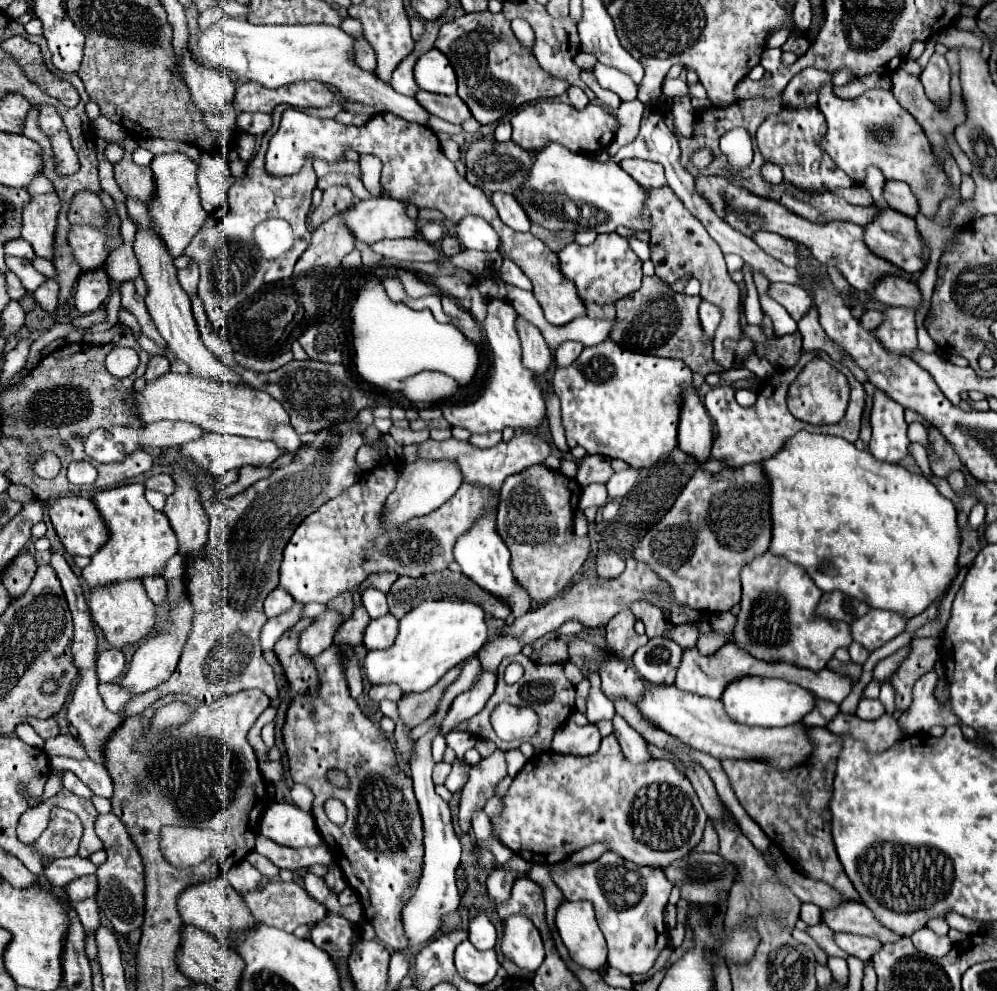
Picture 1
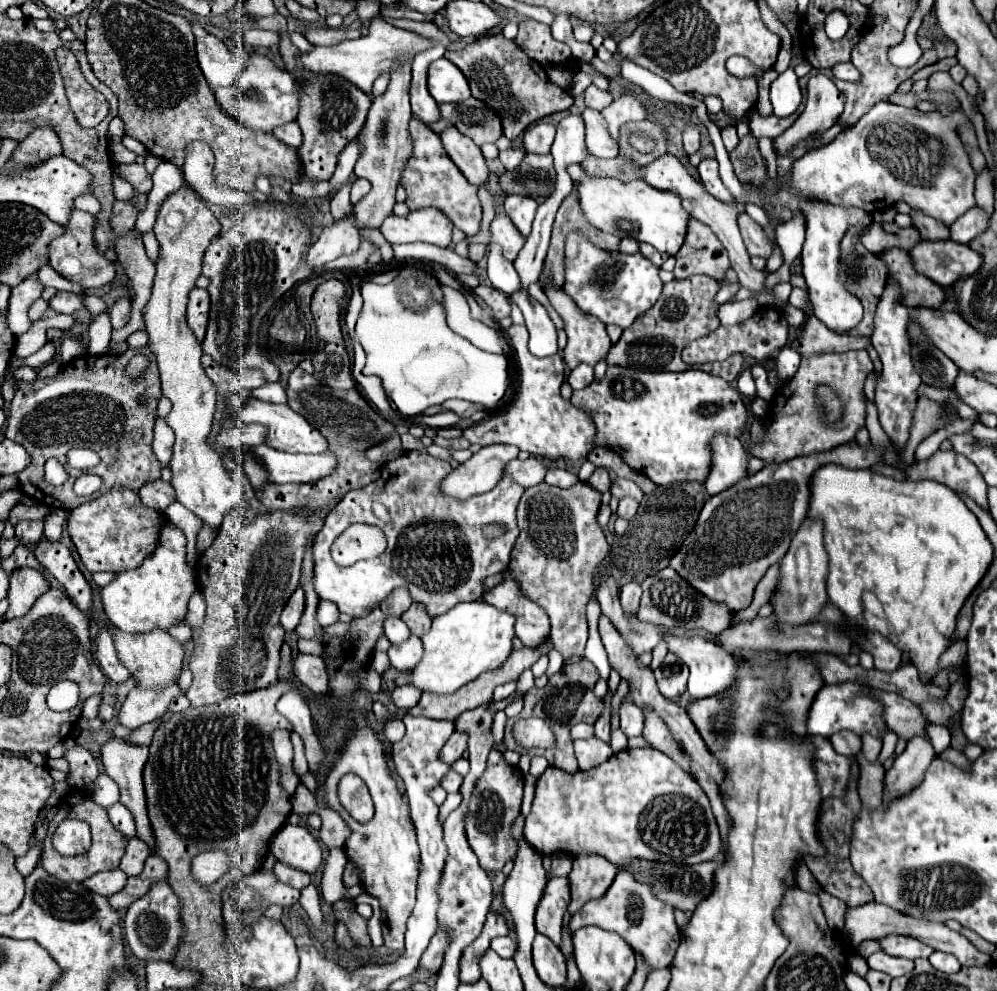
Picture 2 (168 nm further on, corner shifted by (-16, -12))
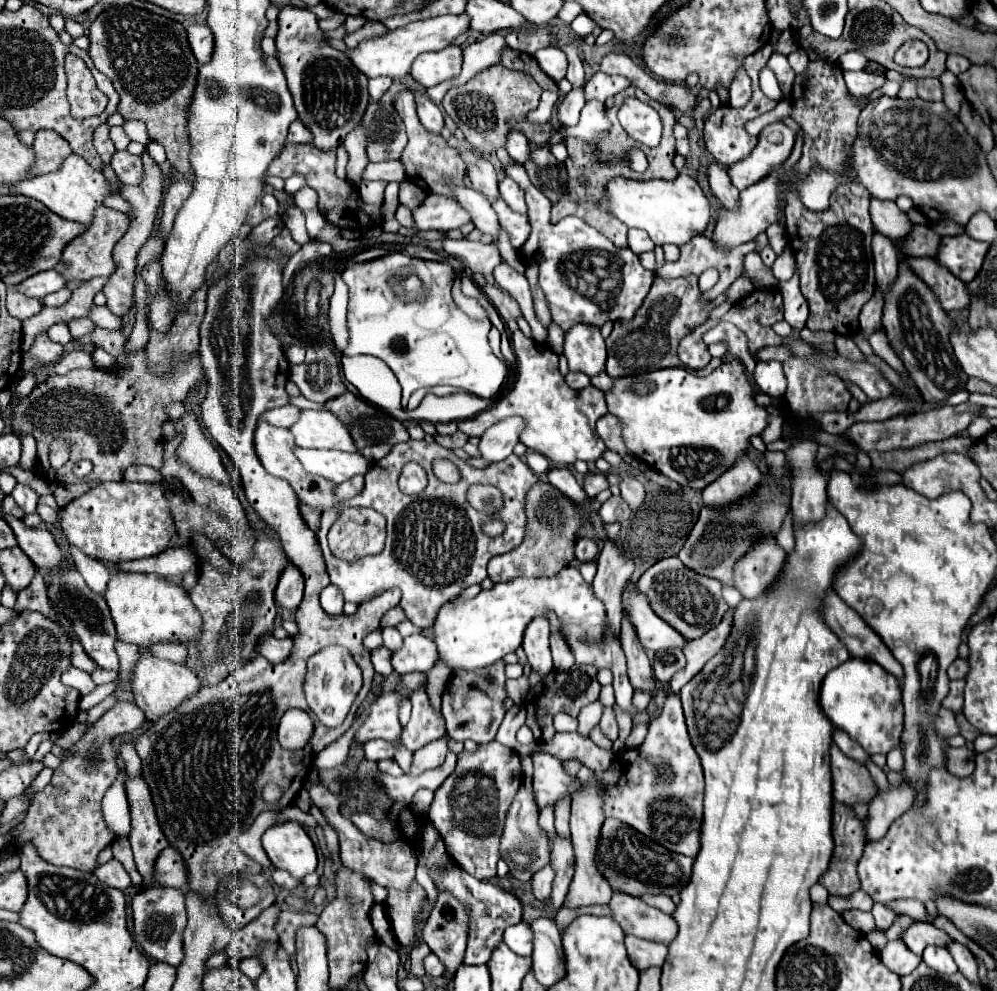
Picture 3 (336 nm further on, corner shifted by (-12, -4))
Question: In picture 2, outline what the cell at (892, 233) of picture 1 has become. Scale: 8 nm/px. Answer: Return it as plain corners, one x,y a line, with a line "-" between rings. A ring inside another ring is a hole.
918,241
912,251
912,265
916,273
926,275
942,287
950,287
966,273
974,273
980,267
980,255
968,245
956,245
954,241

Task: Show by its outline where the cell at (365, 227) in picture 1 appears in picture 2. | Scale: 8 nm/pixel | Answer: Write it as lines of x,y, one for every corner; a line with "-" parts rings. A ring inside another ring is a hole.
420,209
410,211
406,217
386,217
380,231
390,245
422,241
448,247
452,241
452,227
452,221
448,221
444,213
436,209

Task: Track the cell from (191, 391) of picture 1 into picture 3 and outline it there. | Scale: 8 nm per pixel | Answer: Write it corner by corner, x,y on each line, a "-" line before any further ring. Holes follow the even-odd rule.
304,409
300,421
290,427
296,445
308,449
338,449
356,453
348,427
330,411
308,411

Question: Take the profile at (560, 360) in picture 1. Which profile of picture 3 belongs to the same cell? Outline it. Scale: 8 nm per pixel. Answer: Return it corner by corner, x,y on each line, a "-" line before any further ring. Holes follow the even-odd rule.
570,371
566,375
566,383
572,387
572,389
586,389
590,387
590,377
584,377
584,373
574,373

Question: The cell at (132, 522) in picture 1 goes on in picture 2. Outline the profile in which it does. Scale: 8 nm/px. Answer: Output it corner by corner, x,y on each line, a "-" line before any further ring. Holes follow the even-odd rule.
164,521
158,533
158,547
144,563
136,569
122,571
102,587
100,597
106,617
122,631
136,633
154,627
168,629
172,623
182,621
186,615
186,605
190,595
196,591
194,569
186,561
186,537
172,523

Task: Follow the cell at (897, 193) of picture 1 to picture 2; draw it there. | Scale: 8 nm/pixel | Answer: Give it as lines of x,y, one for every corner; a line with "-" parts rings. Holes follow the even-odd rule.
912,209
910,211
910,217
914,221
914,227
920,231
920,237
922,239
938,241
938,239
948,239
950,237
950,229
944,223
928,217
926,213
920,213
918,209

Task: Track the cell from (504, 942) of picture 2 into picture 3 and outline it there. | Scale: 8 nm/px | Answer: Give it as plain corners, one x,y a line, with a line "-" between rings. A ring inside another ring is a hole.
528,923
508,927
504,931
504,943
518,955
528,957
532,953
532,929

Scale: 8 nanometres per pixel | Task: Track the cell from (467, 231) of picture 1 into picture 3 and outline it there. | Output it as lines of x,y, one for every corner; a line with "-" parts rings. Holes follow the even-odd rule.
498,199
492,203
498,219
500,219
500,225
510,233
510,241
516,249
520,249
528,235
530,235
530,221
528,221
528,215
522,215
522,213
516,213
512,211
504,199

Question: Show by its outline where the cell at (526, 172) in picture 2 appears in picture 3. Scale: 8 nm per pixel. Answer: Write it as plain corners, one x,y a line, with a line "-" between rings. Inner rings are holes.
534,147
530,161
524,163
524,169
530,181
552,201
556,203
566,193
566,167
558,163
548,147

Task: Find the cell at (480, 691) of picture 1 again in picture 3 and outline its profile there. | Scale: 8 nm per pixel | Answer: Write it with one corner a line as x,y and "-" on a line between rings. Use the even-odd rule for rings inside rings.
436,739
436,741
424,745
412,757
410,775
420,775
420,773
424,773
428,769
434,769
434,767
442,765
446,753
448,753
448,745
446,745
444,739

